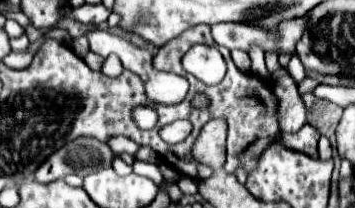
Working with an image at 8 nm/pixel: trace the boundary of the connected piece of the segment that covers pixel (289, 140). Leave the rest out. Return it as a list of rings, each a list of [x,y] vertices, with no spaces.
[[[305,124],[299,132],[295,134],[281,134],[281,144],[291,148],[291,150],[297,150],[297,152],[303,152],[307,156],[317,156],[317,140],[319,140],[319,132]]]

